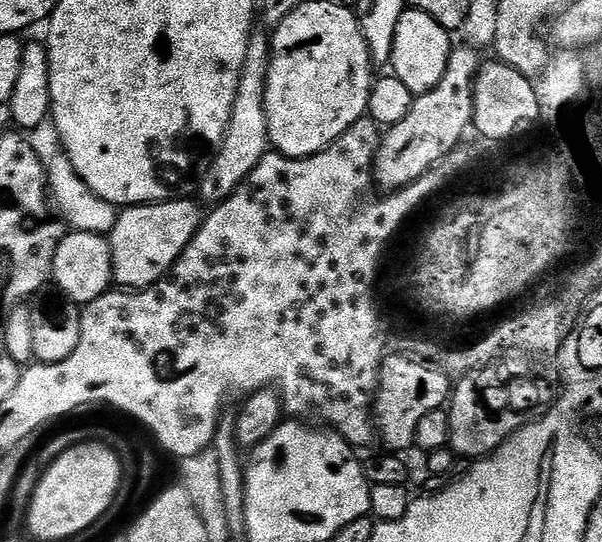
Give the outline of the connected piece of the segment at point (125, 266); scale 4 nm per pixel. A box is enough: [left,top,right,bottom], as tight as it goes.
[109,197,205,291]

